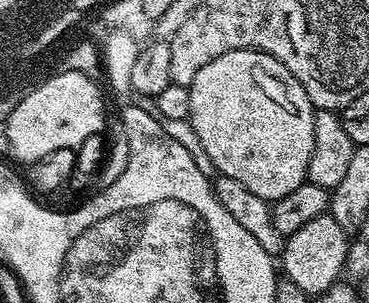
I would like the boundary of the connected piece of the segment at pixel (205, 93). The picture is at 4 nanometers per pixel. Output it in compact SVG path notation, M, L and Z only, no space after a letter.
M260 50L225 52L193 76L189 89L190 124L219 174L245 184L269 204L307 181L316 109L285 64Z

